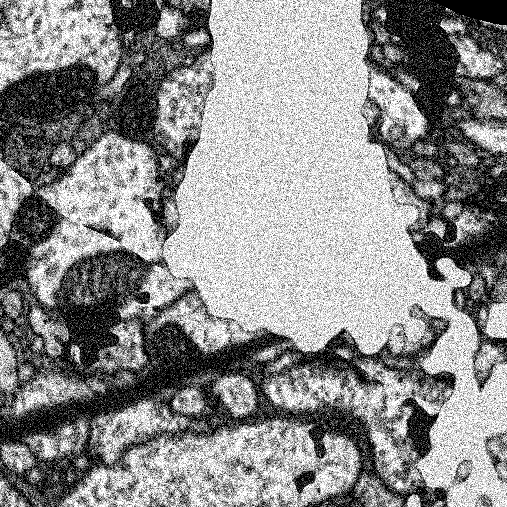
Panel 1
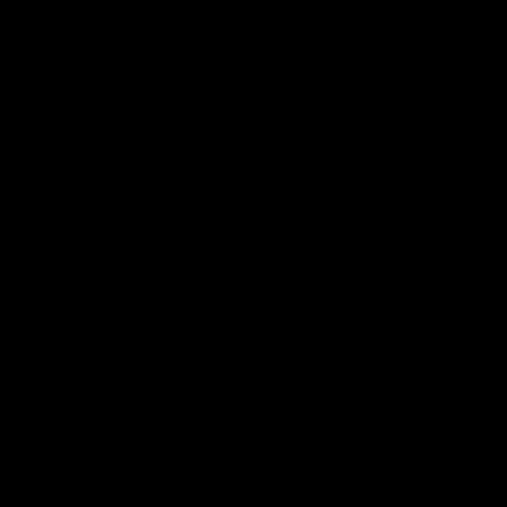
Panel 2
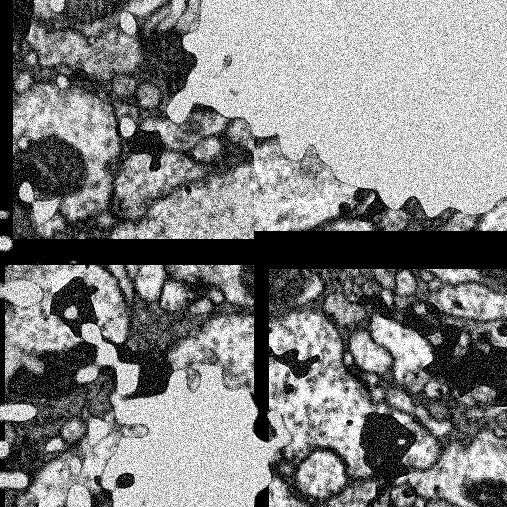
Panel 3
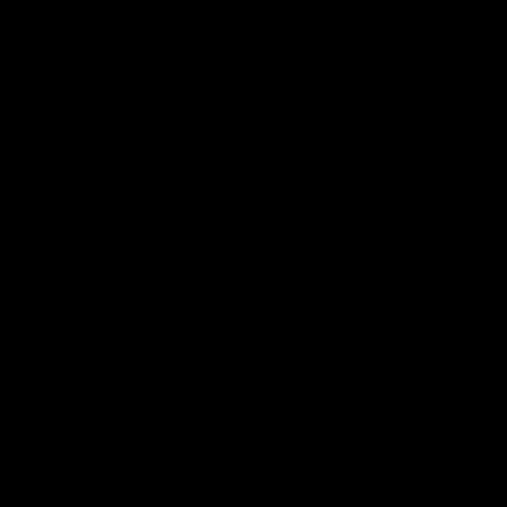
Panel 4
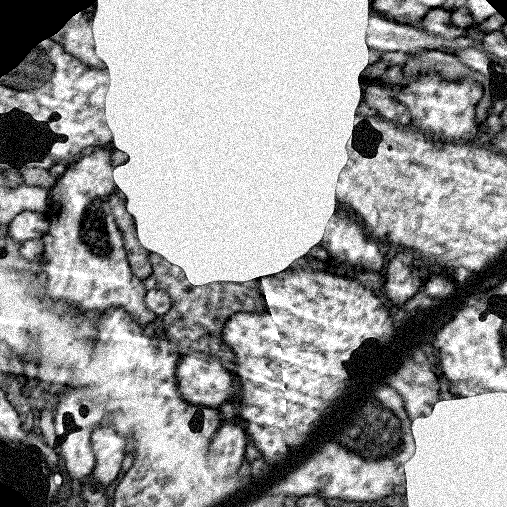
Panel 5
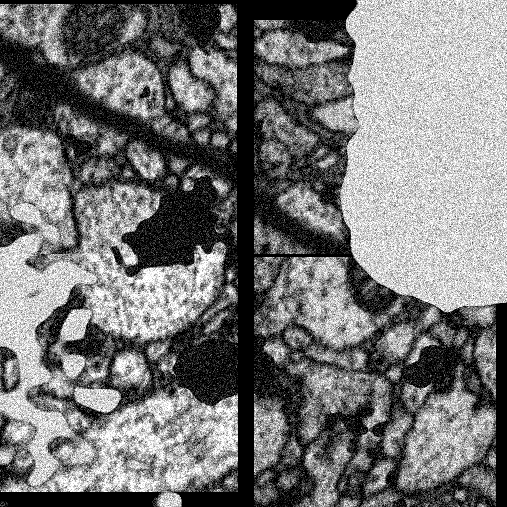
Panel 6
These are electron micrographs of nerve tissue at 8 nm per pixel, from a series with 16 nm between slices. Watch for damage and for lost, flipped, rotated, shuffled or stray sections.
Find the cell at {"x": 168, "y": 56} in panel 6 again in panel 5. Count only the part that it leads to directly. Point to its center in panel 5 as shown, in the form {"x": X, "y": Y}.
{"x": 97, "y": 501}

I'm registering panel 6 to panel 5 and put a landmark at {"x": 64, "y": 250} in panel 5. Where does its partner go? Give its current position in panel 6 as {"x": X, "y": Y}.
{"x": 320, "y": 221}

